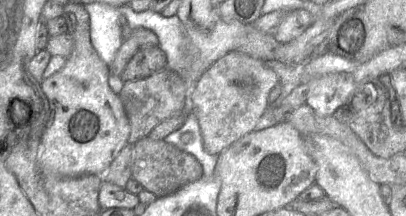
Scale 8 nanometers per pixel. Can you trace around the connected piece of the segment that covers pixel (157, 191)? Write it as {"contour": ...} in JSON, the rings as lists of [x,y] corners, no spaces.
{"contour":[[[143,138],[133,145],[131,155],[131,175],[144,189],[158,198],[170,195],[186,184],[203,177],[201,163],[190,153],[163,140]]]}

